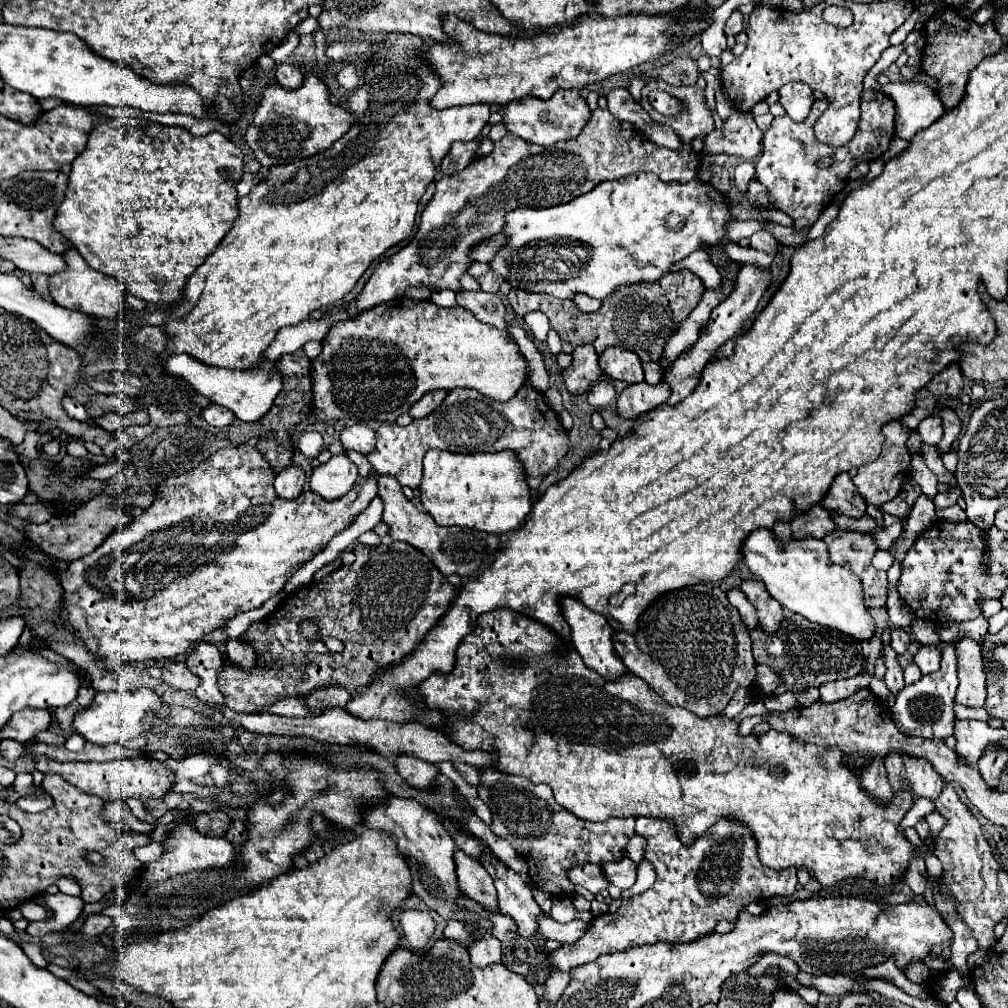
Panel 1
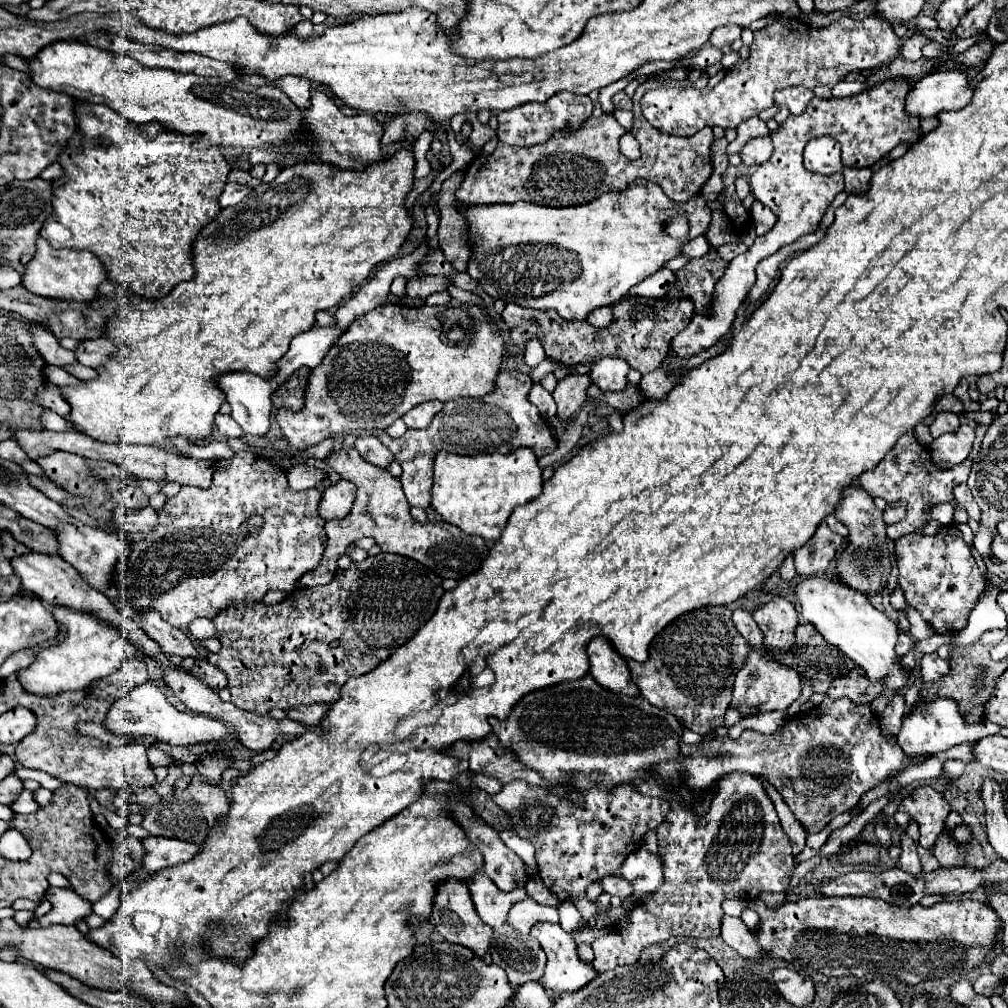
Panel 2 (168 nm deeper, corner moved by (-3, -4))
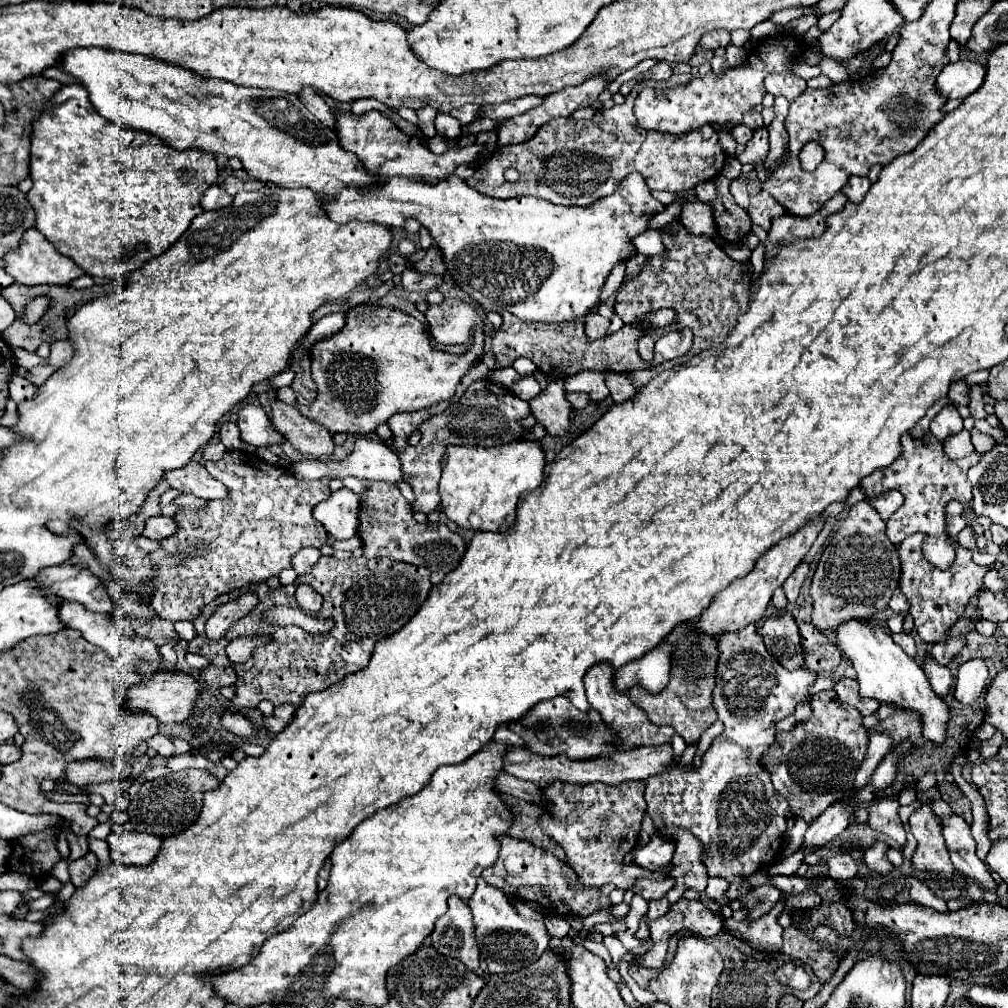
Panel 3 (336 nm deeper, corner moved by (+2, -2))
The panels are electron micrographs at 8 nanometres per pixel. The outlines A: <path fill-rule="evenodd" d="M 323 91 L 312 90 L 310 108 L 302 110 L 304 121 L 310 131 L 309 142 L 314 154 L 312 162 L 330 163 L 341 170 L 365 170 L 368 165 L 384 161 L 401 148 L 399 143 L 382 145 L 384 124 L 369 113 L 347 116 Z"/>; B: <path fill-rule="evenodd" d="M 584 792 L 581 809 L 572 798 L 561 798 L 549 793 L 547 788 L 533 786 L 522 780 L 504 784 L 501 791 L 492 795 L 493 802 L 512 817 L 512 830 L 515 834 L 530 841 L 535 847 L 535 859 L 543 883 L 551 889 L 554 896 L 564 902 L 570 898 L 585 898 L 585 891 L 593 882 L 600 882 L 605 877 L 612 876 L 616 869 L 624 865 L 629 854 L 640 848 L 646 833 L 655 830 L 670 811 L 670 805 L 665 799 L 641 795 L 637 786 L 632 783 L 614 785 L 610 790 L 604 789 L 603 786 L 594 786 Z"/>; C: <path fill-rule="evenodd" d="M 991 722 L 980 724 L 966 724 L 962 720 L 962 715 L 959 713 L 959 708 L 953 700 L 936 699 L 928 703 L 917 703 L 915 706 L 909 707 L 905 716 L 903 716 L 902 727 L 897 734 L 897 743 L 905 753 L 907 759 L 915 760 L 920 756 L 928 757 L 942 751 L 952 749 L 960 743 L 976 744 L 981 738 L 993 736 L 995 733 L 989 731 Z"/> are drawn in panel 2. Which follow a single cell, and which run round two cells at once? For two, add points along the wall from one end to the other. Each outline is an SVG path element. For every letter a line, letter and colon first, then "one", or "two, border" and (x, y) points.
A: one
B: one
C: one

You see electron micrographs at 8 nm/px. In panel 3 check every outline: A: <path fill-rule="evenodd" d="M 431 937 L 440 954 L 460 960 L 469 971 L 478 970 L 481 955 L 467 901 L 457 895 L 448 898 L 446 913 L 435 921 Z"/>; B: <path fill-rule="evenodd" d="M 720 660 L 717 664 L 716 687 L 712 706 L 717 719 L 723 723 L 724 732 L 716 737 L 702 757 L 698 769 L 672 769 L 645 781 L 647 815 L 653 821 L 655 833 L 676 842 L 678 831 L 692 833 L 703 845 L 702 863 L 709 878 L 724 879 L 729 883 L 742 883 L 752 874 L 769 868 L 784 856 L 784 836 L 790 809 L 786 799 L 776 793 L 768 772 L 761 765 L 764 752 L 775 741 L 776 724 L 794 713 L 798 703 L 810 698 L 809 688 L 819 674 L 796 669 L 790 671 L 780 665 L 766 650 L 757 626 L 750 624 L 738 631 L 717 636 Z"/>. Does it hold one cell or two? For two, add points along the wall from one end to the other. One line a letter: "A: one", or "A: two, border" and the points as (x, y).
A: one
B: one

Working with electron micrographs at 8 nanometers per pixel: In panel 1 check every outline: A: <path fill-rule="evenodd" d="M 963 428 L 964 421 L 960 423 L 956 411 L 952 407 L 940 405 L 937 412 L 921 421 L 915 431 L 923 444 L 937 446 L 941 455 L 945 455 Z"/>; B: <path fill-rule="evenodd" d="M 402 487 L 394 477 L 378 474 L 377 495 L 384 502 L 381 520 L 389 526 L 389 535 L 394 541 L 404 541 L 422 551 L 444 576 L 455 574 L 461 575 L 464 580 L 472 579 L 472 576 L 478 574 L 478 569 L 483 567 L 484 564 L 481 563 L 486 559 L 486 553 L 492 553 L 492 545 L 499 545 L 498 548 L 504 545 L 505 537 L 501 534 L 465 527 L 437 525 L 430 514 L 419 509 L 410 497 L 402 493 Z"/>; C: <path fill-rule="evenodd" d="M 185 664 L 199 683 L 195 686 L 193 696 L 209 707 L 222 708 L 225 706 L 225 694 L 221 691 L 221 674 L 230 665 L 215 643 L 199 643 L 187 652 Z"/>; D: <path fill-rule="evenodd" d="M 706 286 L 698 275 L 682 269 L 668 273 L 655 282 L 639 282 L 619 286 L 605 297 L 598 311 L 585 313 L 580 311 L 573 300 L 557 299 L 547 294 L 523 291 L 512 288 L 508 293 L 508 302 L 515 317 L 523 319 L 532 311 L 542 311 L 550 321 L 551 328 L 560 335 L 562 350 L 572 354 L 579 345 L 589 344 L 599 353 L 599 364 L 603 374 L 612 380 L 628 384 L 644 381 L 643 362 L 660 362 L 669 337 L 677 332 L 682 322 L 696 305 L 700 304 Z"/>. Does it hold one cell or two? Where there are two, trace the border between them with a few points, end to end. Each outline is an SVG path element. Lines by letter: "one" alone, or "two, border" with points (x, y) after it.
A: two, border (936, 412), (940, 418), (942, 428), (942, 437), (937, 446)
B: one
C: one
D: two, border (599, 354), (606, 347), (622, 347), (633, 350), (643, 361)

